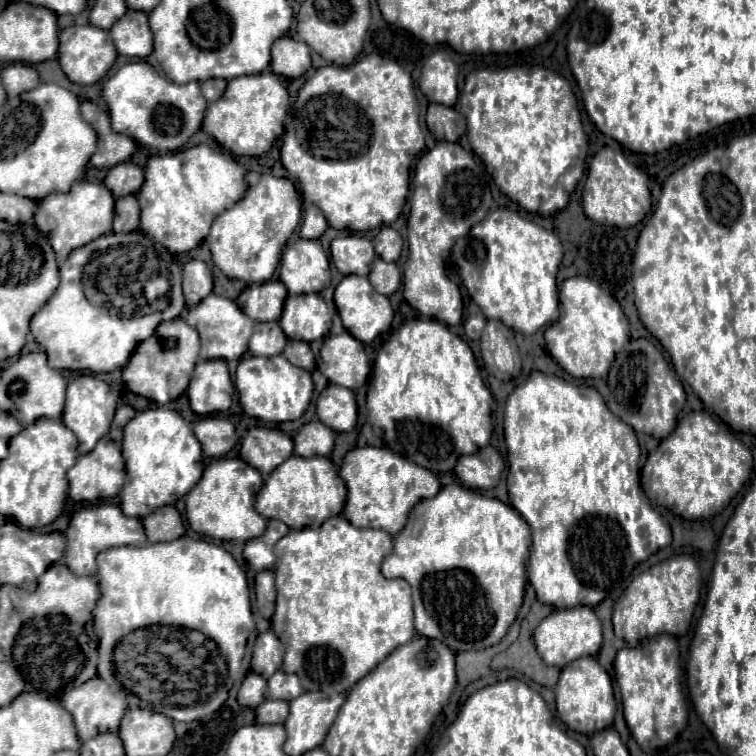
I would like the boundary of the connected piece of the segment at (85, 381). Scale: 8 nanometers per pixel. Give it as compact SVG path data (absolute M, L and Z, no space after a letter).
M83 374L73 378L67 384L67 402L65 402L65 410L63 410L63 424L77 436L79 454L91 452L95 448L97 440L109 432L115 408L117 408L117 402L115 402L113 394L109 392L109 386L96 375Z

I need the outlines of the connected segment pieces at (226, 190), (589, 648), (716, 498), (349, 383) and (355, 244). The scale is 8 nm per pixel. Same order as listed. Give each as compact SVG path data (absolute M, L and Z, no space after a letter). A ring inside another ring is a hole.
M207 144L165 156L151 156L145 166L145 184L137 192L141 230L171 250L171 254L189 252L207 238L213 218L245 196L245 188L245 168Z
M589 606L555 610L547 618L543 618L541 624L535 628L533 640L535 640L535 648L537 648L539 656L545 660L545 664L563 668L565 664L569 664L581 656L597 656L601 642L603 642L601 622L595 616L593 608L589 608Z
M707 412L685 414L677 428L661 440L641 470L641 488L659 505L687 518L711 518L750 480L753 458L731 432L725 432Z
M349 332L325 338L321 358L323 360L317 362L318 370L330 383L357 390L367 382L369 358L364 344L355 340Z
M350 234L339 236L331 242L330 255L341 274L367 276L371 270L371 262L375 258L375 250L371 240L358 234Z

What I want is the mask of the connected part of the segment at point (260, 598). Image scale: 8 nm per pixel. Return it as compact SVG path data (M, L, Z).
M263 570L255 576L255 596L261 616L269 620L275 610L275 576L271 570Z

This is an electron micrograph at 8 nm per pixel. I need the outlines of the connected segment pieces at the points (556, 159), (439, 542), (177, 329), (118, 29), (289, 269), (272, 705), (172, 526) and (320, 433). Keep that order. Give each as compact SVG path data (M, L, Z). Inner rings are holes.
M541 66L478 69L467 76L454 107L466 119L467 138L473 152L483 160L503 194L527 212L537 212L541 216L551 216L567 206L571 192L584 175L589 146L575 94L561 74Z
M449 484L437 496L421 500L409 514L405 528L393 538L393 552L383 560L385 578L403 578L413 588L415 630L441 640L451 650L483 650L501 642L517 618L525 594L525 562L531 532L521 514L501 500L487 498L461 484Z
M177 318L161 324L149 340L143 340L137 346L131 360L123 368L123 380L133 394L145 396L157 404L167 404L185 392L197 358L199 358L197 330L189 328L189 324L183 318Z
M127 10L127 14L113 24L109 30L115 48L123 56L145 58L153 52L153 34L147 24L147 14L137 10Z
M295 240L287 244L281 256L279 278L289 294L321 292L331 282L329 258L319 240Z
M265 700L255 708L259 724L283 724L289 714L289 702L285 700Z
M163 506L143 518L147 542L165 542L165 540L175 540L185 534L183 520L175 506Z
M313 420L299 428L299 432L293 436L293 442L297 456L329 456L335 444L335 432L325 428L325 424L319 420Z

